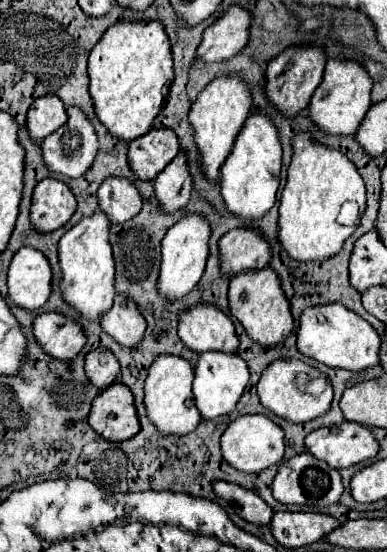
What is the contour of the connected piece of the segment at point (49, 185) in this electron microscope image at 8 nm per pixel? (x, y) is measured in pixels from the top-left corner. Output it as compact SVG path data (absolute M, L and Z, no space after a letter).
M54 178L38 182L32 194L30 220L38 232L52 232L66 224L76 210L76 198L72 190Z

